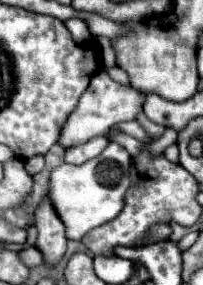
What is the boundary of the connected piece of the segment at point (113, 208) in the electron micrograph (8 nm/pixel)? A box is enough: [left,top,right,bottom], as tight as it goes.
[46,144,130,240]

